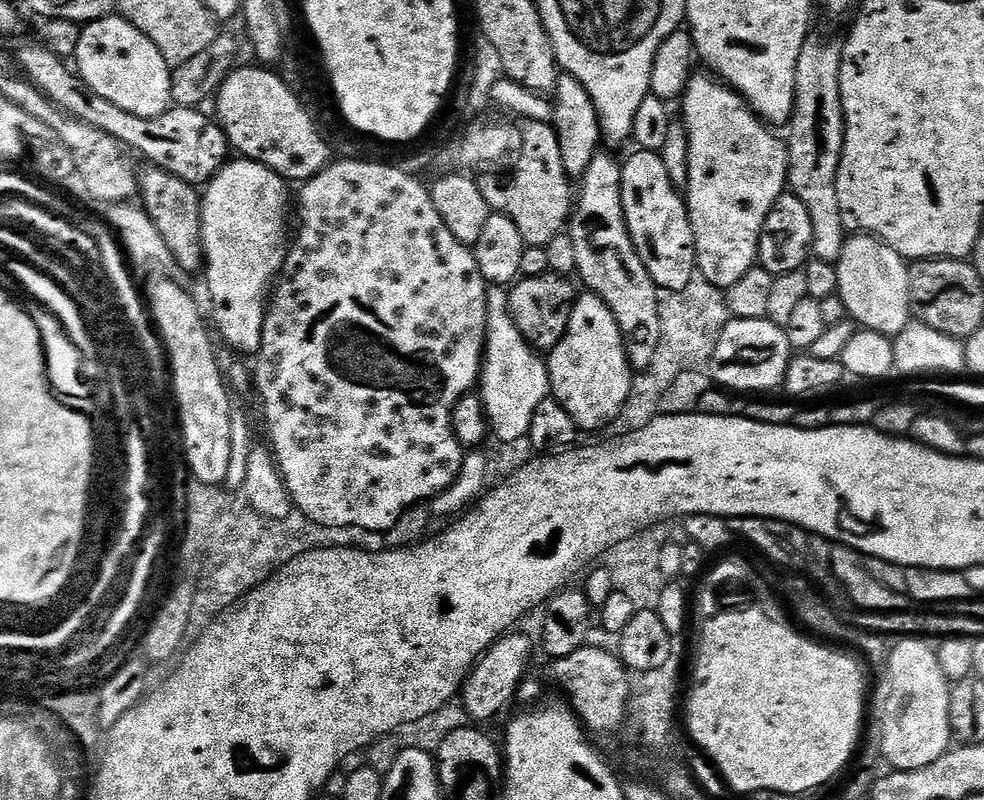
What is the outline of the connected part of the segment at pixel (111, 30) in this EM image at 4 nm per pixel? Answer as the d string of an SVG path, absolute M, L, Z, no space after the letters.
M120 14L104 16L81 27L74 68L98 95L114 102L114 106L122 106L122 110L130 110L130 114L138 114L138 118L158 118L173 107L173 69L159 47Z

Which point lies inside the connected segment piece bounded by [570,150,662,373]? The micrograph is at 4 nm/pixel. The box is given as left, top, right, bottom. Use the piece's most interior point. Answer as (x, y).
(609, 265)

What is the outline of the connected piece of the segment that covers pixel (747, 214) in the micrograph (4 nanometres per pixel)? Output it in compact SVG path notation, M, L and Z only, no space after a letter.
M703 74L704 76L693 75L688 83L682 97L682 105L684 104L684 116L682 123L688 132L689 138L689 182L686 189L686 203L688 206L688 217L690 218L690 226L694 230L694 246L696 247L696 267L703 279L711 282L712 286L721 290L727 290L734 286L736 282L747 271L758 264L760 254L760 235L764 229L766 218L770 214L770 210L778 202L778 198L785 195L786 185L788 182L788 146L783 139L780 140L775 136L773 129L765 124L751 108L747 102L733 90L728 87L723 80L712 74Z

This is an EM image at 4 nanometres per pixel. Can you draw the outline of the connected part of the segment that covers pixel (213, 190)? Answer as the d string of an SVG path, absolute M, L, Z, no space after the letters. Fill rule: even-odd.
M232 158L209 180L202 192L200 237L208 272L208 296L212 299L212 316L220 336L244 358L255 357L262 346L264 314L270 293L284 271L284 257L290 247L288 228L289 185L275 172L253 160Z

